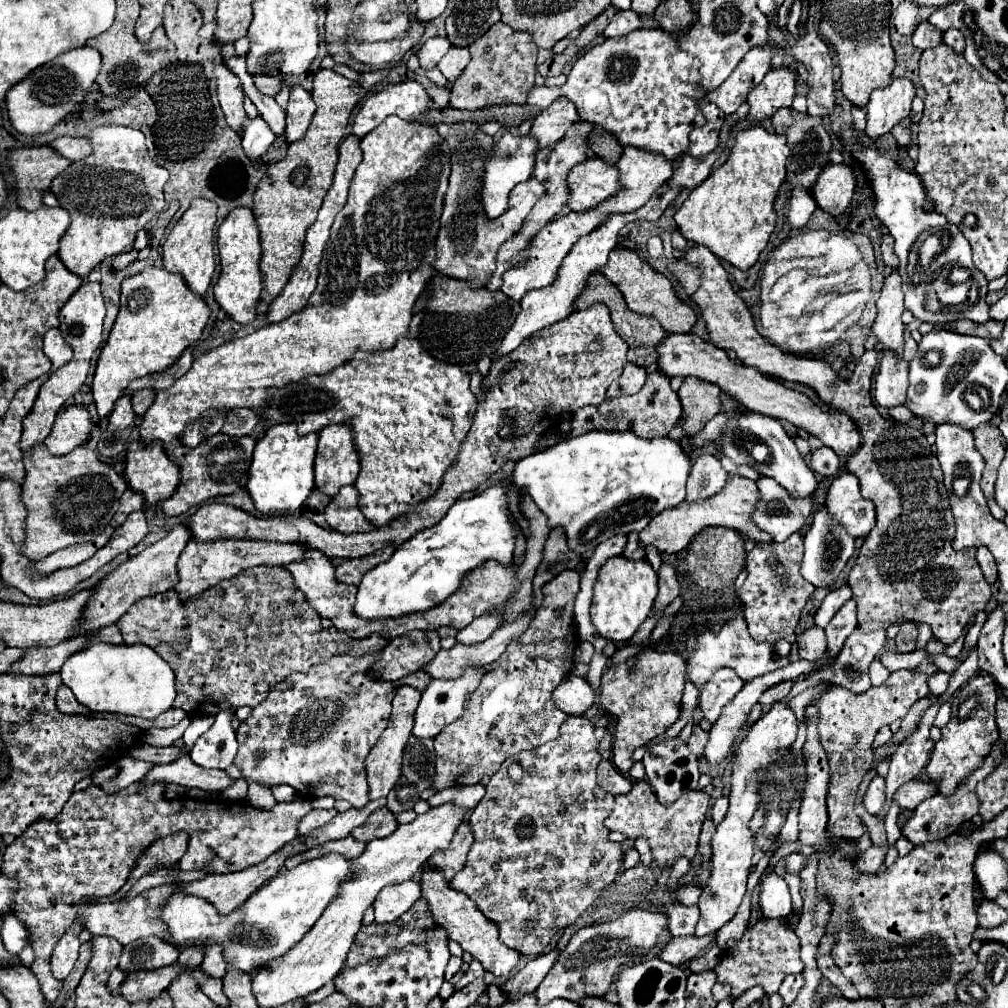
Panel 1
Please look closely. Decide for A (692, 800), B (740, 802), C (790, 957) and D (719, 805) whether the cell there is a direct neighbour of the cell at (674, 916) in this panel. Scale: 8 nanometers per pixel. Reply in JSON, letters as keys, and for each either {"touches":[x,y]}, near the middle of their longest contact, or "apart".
{"A":"apart","B":{"touches":[698,920]},"C":"apart","D":"apart"}

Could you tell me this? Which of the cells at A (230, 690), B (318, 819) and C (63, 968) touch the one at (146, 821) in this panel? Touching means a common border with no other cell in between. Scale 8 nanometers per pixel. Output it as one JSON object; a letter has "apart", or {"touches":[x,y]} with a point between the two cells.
{"A":"apart","B":{"touches":[301,821]},"C":{"touches":[51,955]}}

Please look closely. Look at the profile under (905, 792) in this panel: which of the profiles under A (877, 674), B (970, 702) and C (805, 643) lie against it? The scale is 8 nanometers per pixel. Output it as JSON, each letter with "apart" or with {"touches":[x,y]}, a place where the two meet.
{"A":"apart","B":{"touches":[938,783]},"C":"apart"}

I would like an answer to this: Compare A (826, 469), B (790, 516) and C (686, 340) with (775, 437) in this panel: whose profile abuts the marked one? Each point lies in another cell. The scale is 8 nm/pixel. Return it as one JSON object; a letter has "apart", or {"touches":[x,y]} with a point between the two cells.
{"A":{"touches":[809,465]},"B":{"touches":[785,488]},"C":{"touches":[762,412]}}

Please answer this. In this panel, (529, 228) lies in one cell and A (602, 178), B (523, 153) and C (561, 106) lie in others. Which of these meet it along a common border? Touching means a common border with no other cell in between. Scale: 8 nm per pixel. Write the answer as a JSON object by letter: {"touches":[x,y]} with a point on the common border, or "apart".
{"A":{"touches":[567,179]},"B":{"touches":[534,162]},"C":{"touches":[561,137]}}

